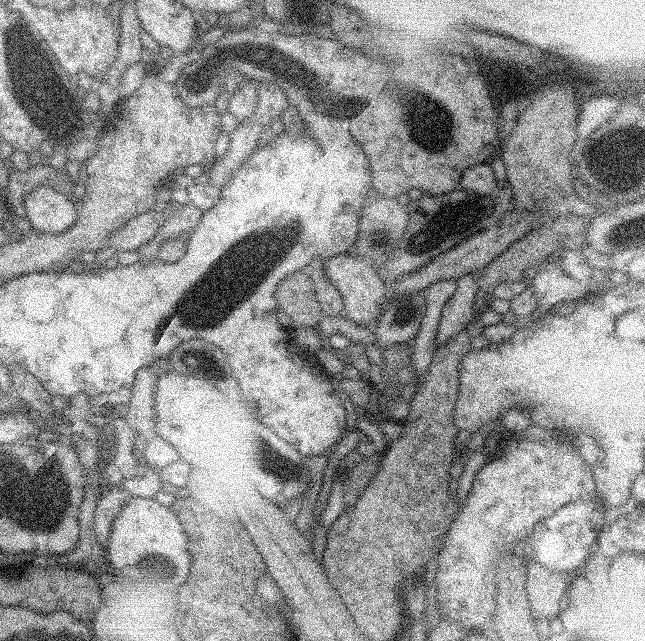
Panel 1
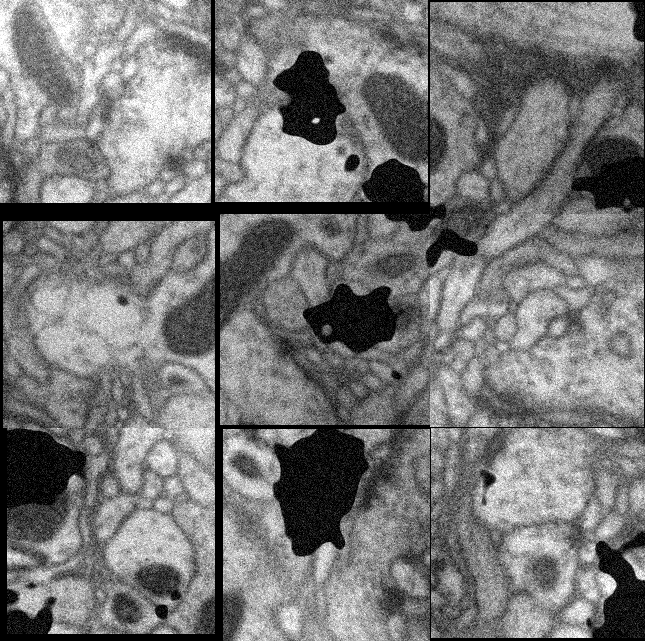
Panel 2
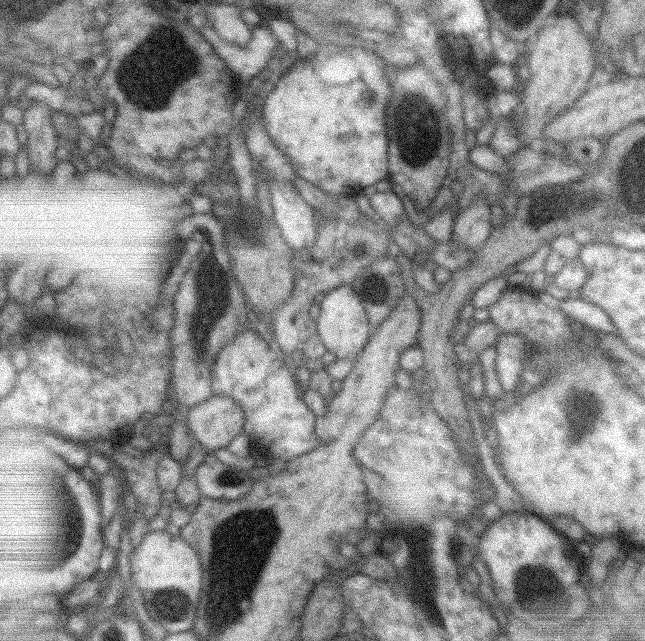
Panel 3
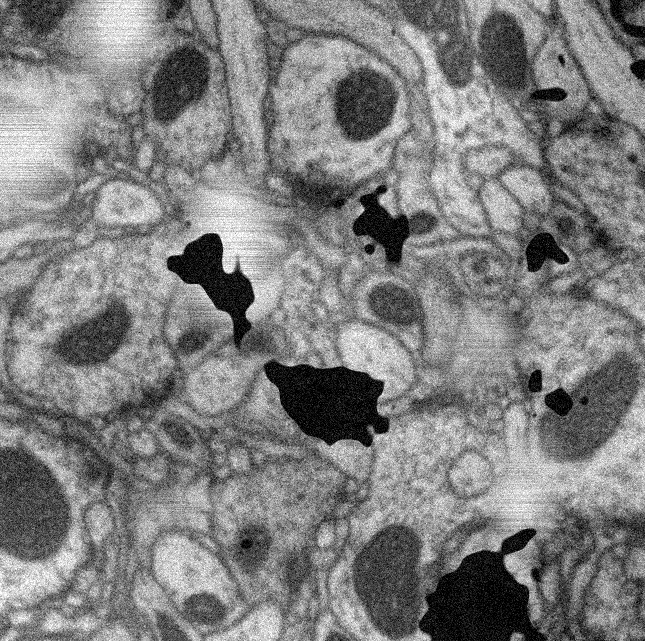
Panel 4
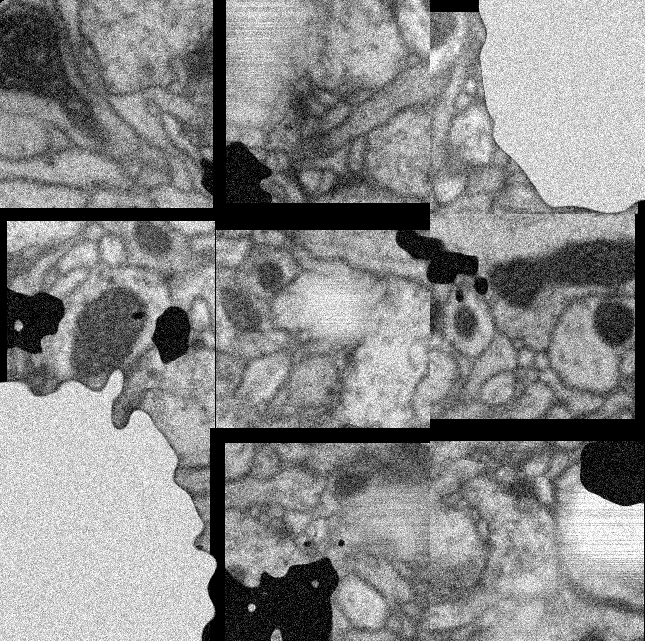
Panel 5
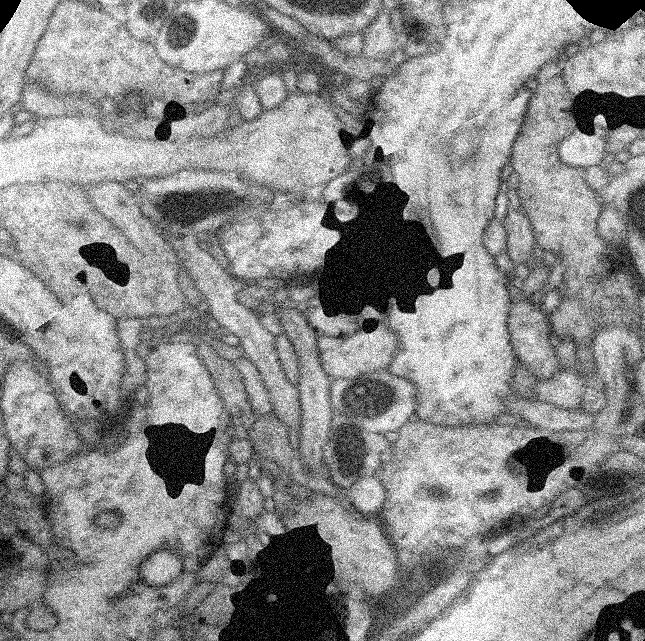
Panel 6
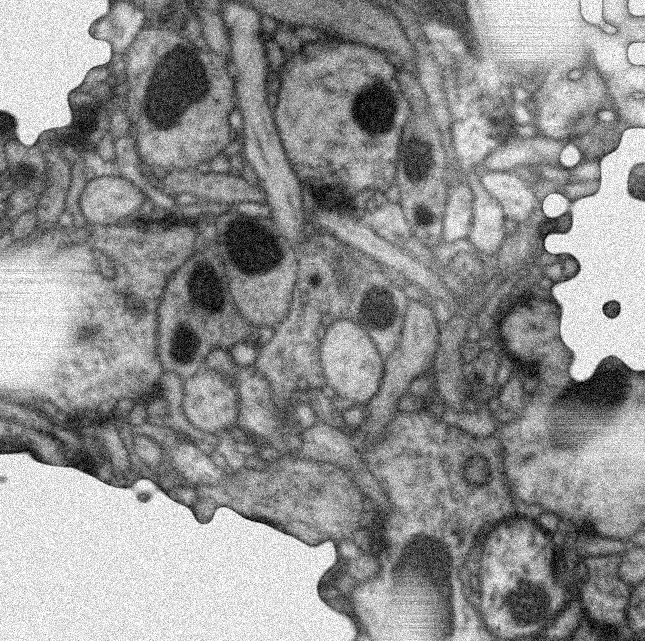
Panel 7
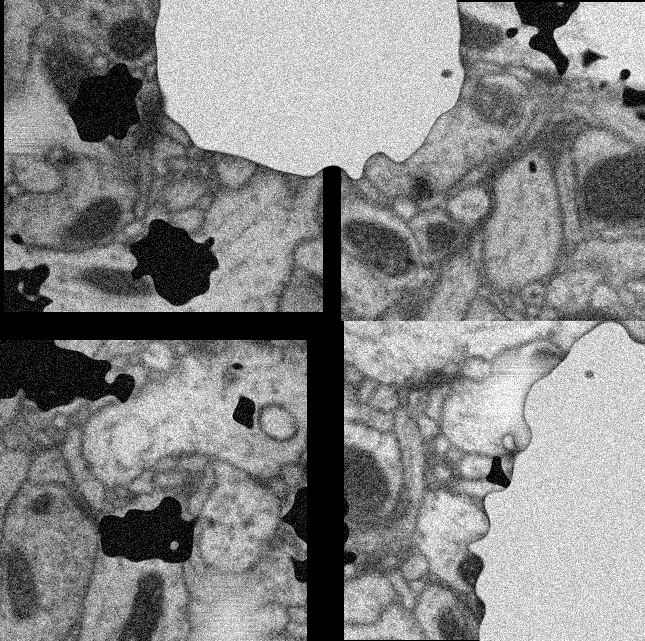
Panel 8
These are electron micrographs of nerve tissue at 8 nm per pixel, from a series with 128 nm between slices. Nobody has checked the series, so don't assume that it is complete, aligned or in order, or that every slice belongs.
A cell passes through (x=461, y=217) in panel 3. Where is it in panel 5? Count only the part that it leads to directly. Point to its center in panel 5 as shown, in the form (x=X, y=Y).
(x=171, y=202)

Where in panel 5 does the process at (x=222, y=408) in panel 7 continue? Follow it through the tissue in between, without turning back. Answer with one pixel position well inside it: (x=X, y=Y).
(x=430, y=375)

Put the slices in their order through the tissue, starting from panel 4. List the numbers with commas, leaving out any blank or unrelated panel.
4, 7, 3, 5, 2, 1, 6, 8

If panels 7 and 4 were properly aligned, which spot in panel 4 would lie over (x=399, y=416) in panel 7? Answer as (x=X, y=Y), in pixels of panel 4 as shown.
(x=419, y=409)

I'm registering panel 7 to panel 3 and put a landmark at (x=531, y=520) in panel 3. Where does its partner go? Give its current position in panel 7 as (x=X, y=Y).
(x=524, y=524)

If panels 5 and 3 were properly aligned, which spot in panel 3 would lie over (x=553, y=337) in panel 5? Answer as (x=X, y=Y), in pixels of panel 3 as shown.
(x=180, y=542)

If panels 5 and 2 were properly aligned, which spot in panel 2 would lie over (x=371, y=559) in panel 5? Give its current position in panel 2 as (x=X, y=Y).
(x=120, y=244)

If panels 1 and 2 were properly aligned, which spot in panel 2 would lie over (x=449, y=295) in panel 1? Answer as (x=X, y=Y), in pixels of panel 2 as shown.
(x=436, y=308)

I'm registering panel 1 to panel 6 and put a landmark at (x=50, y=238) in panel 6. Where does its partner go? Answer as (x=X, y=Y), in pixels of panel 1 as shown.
(x=392, y=571)

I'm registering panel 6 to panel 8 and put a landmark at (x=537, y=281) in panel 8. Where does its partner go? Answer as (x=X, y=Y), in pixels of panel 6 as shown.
(x=273, y=506)

